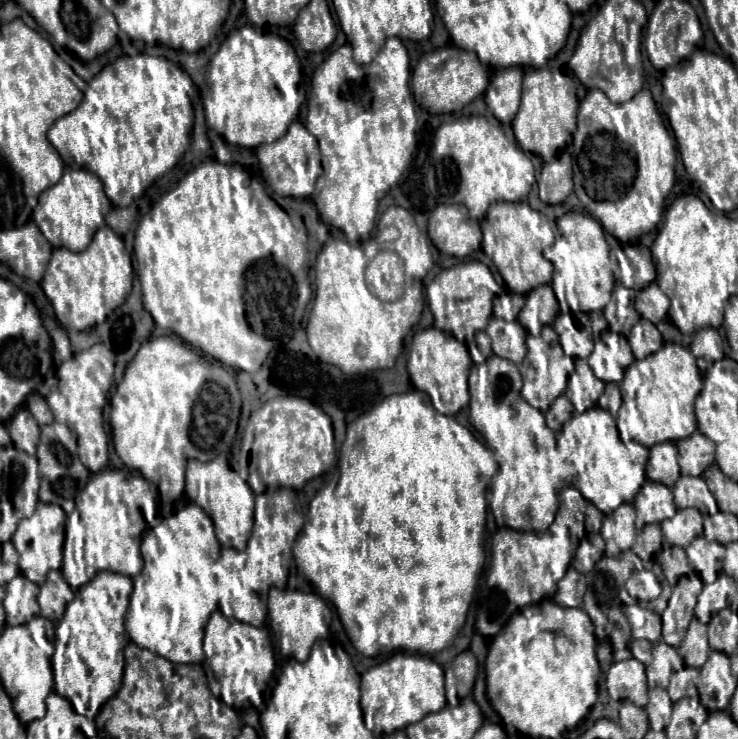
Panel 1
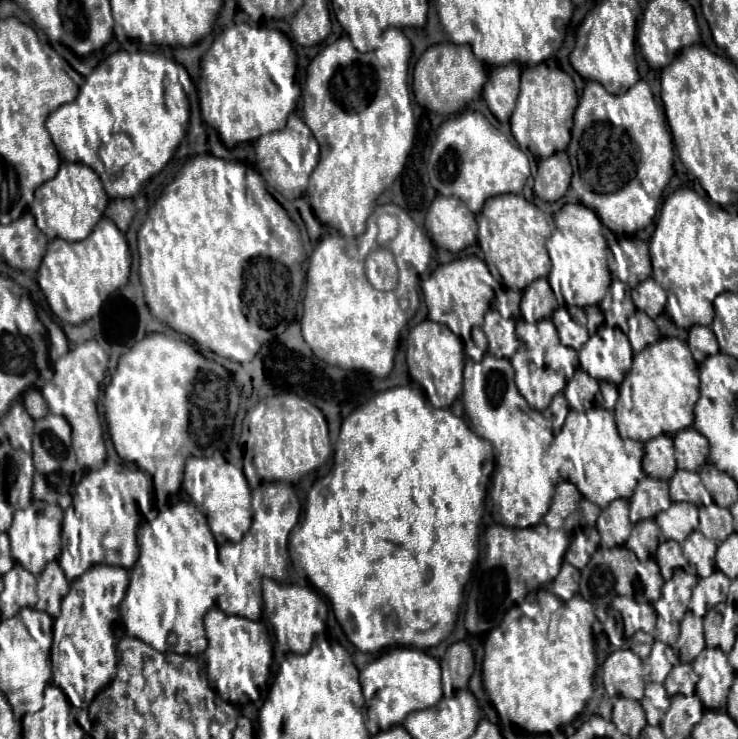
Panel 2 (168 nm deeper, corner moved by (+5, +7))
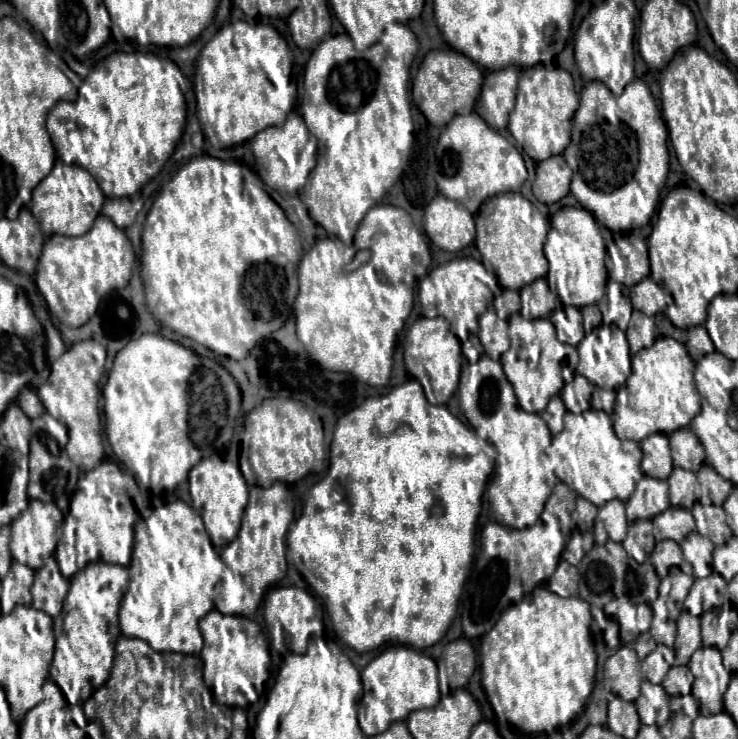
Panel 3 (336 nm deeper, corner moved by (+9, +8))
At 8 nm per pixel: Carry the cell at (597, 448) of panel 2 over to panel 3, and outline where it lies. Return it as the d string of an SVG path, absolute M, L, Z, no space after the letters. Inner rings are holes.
M585 410L583 414L567 412L565 428L553 438L551 446L563 460L563 482L595 506L603 506L613 498L625 502L633 494L635 484L643 478L641 456L629 456L623 452L621 440L613 430L613 420L603 410Z

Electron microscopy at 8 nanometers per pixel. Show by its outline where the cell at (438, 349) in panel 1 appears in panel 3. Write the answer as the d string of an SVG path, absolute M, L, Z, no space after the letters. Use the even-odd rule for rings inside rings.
M441 316L431 320L419 318L409 328L403 349L407 372L421 382L427 400L431 404L447 404L451 394L457 390L463 360L461 341L451 332L449 322Z

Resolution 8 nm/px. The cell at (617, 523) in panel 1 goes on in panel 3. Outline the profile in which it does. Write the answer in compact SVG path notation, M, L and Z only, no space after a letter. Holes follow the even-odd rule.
M609 500L599 508L599 516L595 520L595 540L597 544L605 544L607 540L621 542L627 534L627 518L625 518L625 502Z

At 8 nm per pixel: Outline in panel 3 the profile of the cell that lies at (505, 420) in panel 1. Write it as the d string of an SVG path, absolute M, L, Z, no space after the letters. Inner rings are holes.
M481 356L479 362L461 370L459 406L479 438L493 444L507 460L507 464L497 466L495 484L499 492L491 498L495 520L509 528L533 526L539 520L553 487L565 478L563 460L551 446L555 436L537 414L529 414L519 408L517 396L503 376L501 364L489 356Z

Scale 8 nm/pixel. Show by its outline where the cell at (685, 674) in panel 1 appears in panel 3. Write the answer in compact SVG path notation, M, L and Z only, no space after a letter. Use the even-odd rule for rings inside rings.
M673 666L661 686L665 688L667 694L691 694L691 684L693 684L693 674L689 672L687 666Z

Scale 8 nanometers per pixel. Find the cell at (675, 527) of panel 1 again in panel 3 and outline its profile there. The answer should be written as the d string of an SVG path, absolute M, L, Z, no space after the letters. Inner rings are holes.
M671 506L653 518L653 526L661 538L669 538L669 540L675 540L677 544L681 544L685 540L685 536L695 530L695 520L689 510Z

